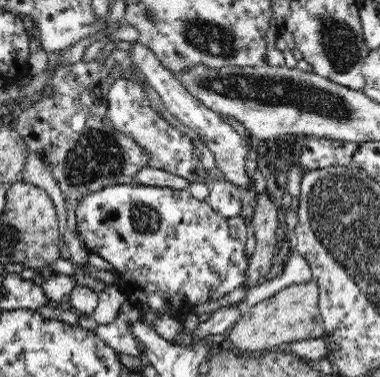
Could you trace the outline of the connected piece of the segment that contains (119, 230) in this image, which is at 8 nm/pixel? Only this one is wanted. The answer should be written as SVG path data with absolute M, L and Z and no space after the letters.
M130 184L105 187L103 190L88 194L76 206L75 220L74 230L79 240L83 242L88 252L98 254L103 260L107 261L107 264L111 264L112 270L119 276L119 280L114 283L114 285L125 293L126 300L139 311L142 308L148 307L148 310L152 310L159 318L172 316L180 320L180 318L184 318L193 307L199 304L207 304L207 302L219 302L221 298L225 298L225 296L231 294L233 290L237 290L237 288L245 285L250 260L250 256L247 255L245 250L247 236L249 236L245 219L243 219L241 215L234 216L233 218L223 218L212 209L212 206L206 199L198 200L194 198L191 193L189 193L189 190L159 186L135 186Z

